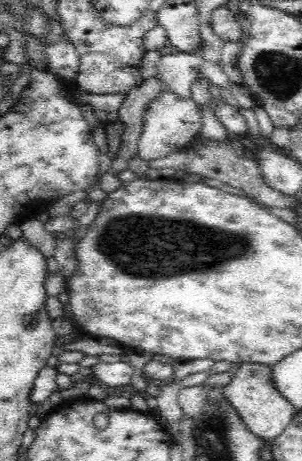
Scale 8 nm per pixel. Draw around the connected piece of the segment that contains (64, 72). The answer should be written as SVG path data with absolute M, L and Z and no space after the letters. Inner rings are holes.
M61 36L57 42L45 46L48 70L60 80L73 80L78 73L80 56L75 45L67 36Z

